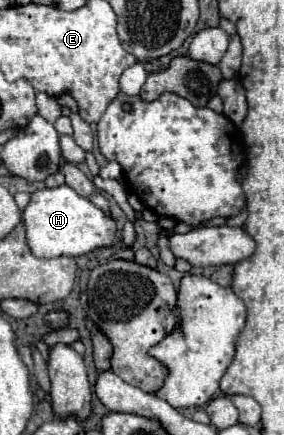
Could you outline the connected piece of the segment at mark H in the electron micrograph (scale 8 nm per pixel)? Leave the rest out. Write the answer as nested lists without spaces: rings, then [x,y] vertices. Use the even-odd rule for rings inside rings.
[[[68,185],[54,189],[38,189],[32,193],[30,203],[22,211],[26,227],[26,243],[34,257],[80,257],[98,247],[112,245],[116,223],[106,217],[90,199],[78,195]]]

